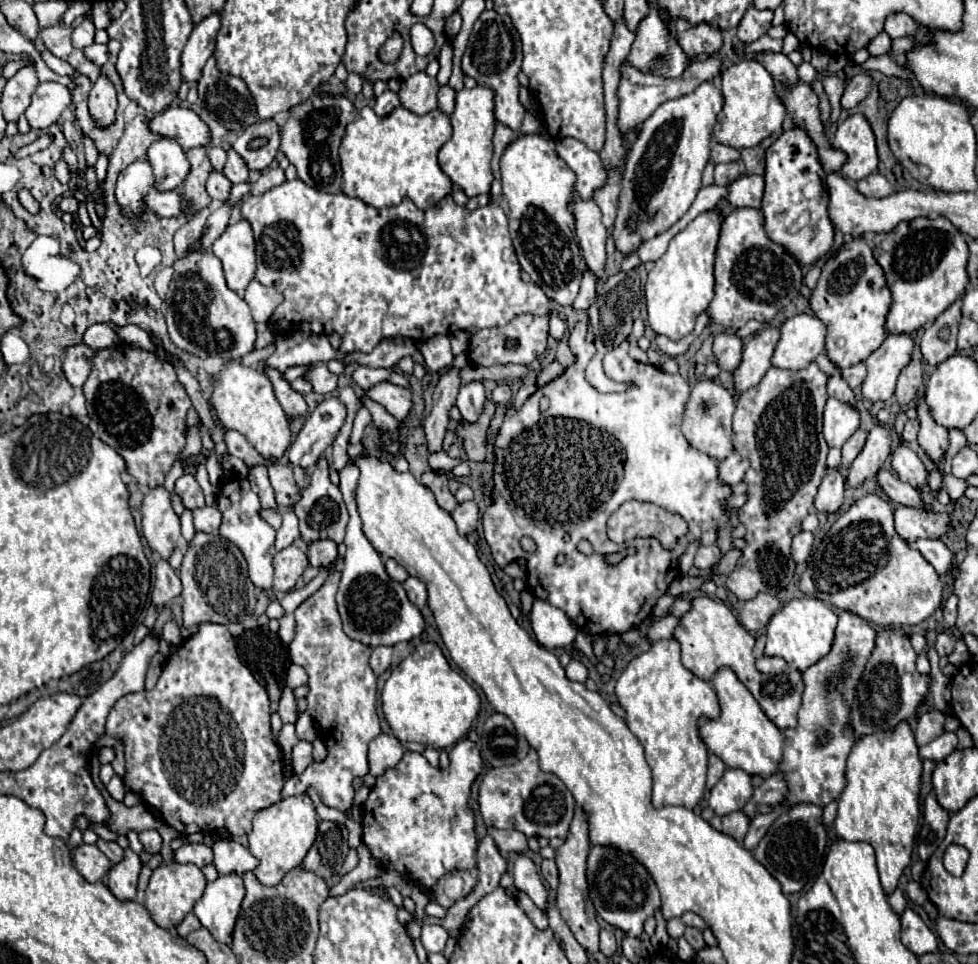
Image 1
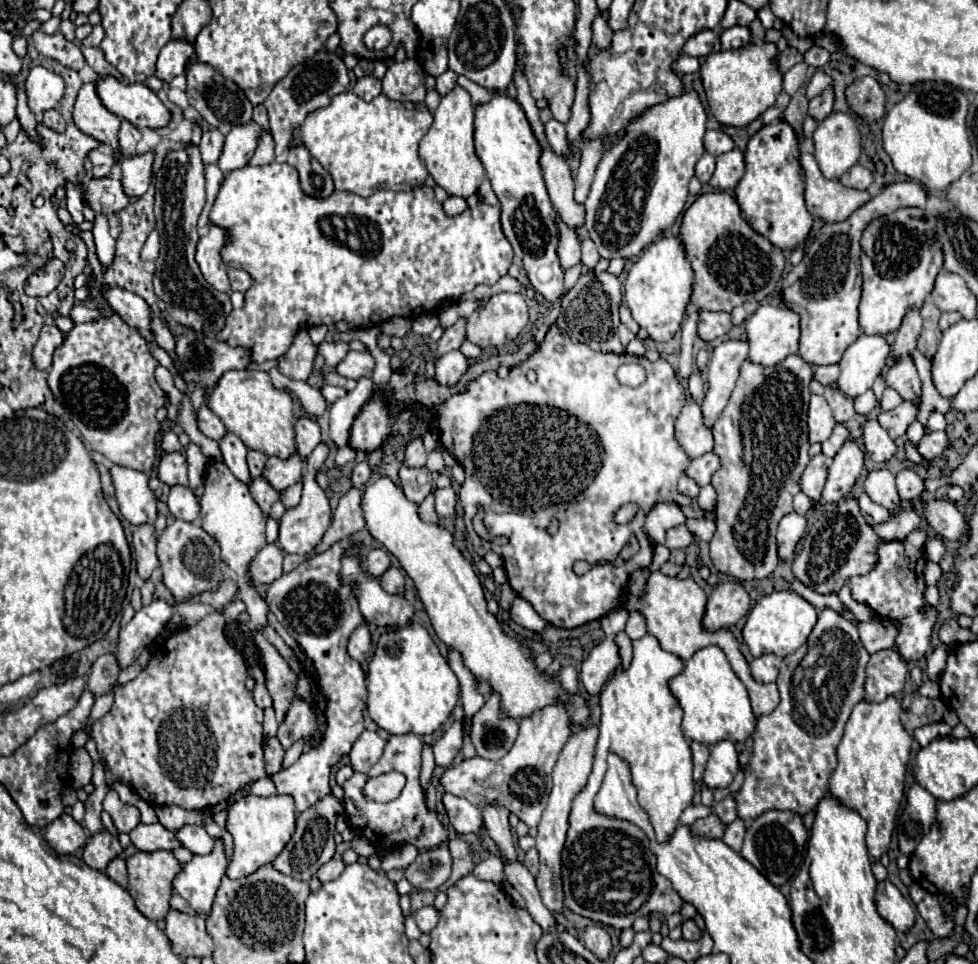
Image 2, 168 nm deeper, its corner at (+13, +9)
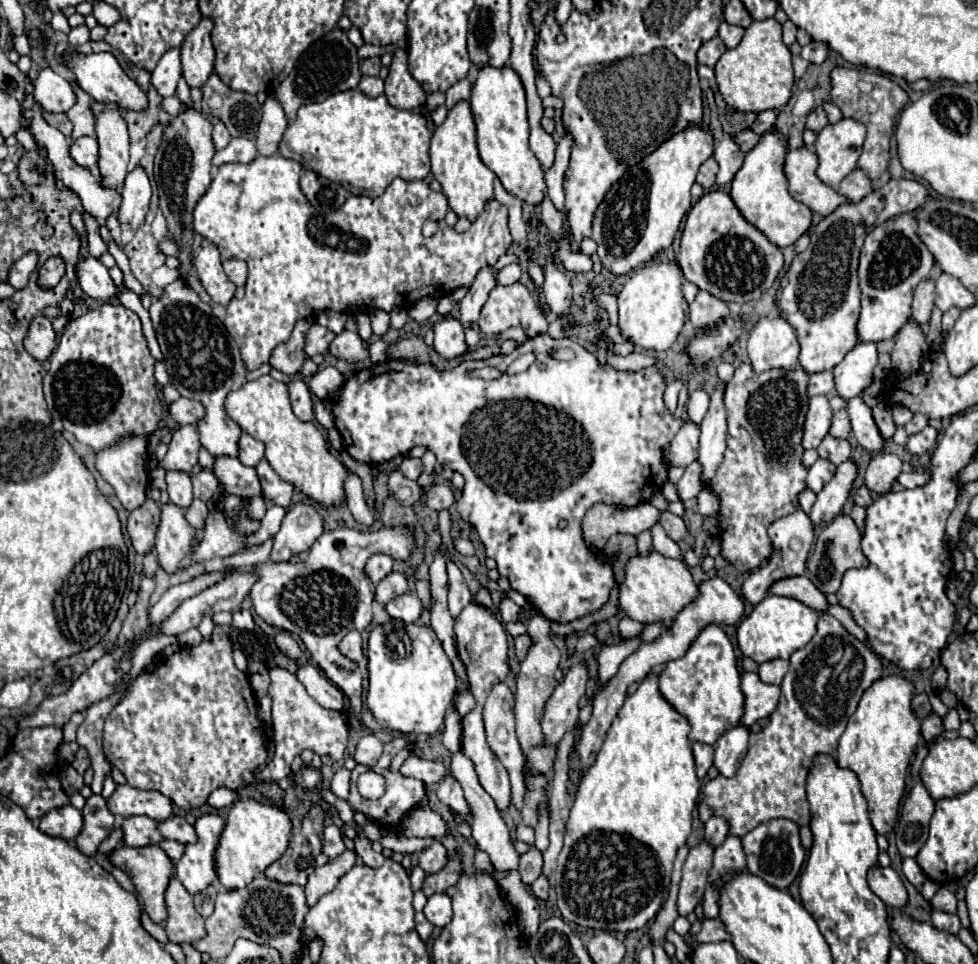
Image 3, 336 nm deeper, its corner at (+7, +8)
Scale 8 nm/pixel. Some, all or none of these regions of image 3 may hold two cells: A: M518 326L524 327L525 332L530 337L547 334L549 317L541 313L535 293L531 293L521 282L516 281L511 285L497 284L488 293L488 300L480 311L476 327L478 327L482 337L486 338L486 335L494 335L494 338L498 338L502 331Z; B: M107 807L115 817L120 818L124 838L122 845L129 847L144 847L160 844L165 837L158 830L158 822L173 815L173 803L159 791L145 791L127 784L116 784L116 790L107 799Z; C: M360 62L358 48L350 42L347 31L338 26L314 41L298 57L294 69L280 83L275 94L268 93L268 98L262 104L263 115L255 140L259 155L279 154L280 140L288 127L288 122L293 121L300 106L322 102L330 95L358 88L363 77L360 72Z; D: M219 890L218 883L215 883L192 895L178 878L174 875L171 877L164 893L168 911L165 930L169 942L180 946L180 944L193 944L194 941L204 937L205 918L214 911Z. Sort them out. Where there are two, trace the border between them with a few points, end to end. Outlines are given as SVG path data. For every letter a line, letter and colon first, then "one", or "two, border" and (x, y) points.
A: one
B: two, border (120, 819), (125, 816), (144, 814), (157, 822)
C: two, border (275, 94), (274, 96), (280, 103), (289, 121)
D: two, border (193, 895), (194, 908), (204, 918)

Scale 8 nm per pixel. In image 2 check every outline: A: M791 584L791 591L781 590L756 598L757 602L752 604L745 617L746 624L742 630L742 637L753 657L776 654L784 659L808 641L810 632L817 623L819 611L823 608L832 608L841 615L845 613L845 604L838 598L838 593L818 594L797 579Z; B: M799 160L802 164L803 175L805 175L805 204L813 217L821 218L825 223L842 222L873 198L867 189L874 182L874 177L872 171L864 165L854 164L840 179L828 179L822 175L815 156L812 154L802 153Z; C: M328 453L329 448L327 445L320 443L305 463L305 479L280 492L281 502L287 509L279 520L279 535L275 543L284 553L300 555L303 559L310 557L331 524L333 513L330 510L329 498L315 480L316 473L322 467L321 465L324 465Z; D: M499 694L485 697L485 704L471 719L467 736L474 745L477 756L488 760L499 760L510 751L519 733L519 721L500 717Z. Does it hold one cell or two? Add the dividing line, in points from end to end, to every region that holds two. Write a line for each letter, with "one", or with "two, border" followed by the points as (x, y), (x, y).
A: two, border (791, 591), (799, 593), (818, 611)
B: two, border (840, 179), (846, 186), (866, 190)
C: two, border (303, 481), (300, 499), (293, 507), (287, 509)
D: one

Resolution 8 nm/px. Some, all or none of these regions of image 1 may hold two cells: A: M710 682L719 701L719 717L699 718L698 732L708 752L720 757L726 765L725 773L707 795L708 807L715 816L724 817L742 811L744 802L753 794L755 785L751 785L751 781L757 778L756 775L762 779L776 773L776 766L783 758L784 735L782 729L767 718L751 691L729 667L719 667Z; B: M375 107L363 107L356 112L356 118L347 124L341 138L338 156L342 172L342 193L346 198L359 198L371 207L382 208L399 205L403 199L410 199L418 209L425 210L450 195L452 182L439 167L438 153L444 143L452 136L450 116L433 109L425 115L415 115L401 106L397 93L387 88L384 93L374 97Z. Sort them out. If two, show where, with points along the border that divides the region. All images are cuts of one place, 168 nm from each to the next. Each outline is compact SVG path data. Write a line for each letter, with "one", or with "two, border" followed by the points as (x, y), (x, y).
A: two, border (726, 768), (737, 766), (754, 777)
B: two, border (400, 106), (393, 108), (384, 116), (377, 115), (373, 109)

